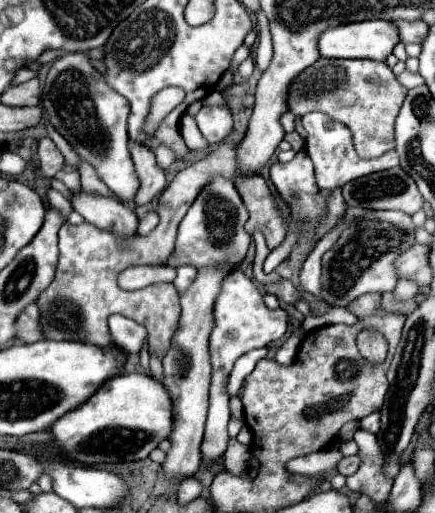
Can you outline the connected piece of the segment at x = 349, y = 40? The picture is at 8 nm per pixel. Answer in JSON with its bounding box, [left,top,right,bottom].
[318,20,398,60]

